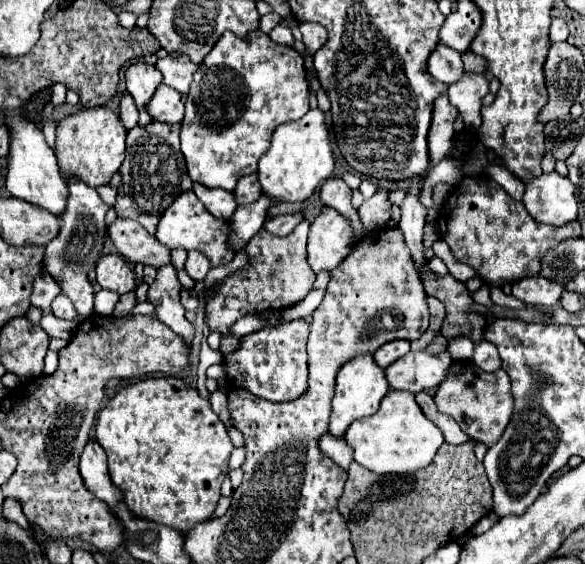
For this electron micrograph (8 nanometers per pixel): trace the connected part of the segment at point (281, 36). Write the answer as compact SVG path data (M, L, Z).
M277 24L277 26L269 32L269 38L275 40L277 44L285 44L285 46L293 46L293 42L295 42L295 40L289 40L291 34L287 32L287 26L283 26L283 24Z

